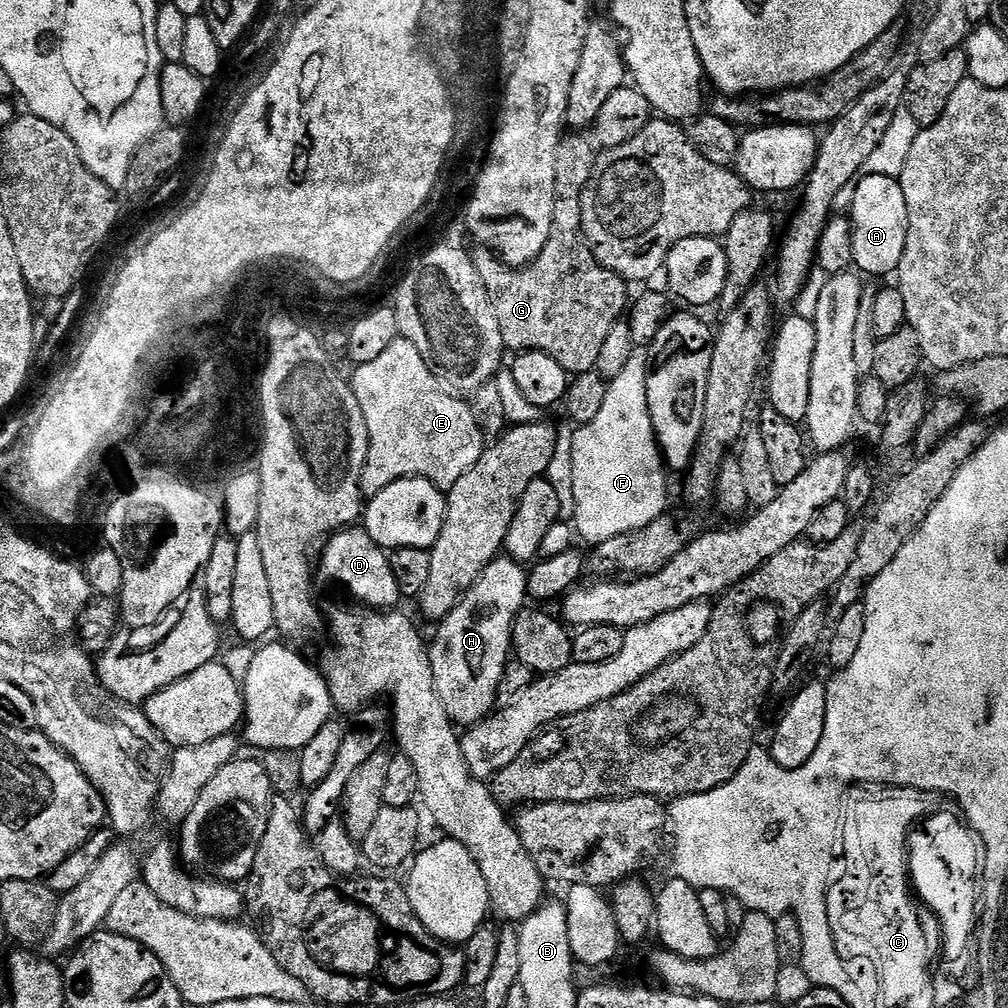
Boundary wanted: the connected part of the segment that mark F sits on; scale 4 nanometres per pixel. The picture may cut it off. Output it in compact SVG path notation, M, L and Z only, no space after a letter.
M633 351L622 374L618 374L618 378L609 383L602 411L591 422L579 425L575 429L576 437L573 436L571 427L561 427L557 431L554 458L551 459L546 478L557 491L560 520L574 520L575 535L579 539L581 536L588 546L607 542L609 538L618 538L618 534L630 534L630 530L638 530L642 526L650 526L650 522L663 516L669 507L669 473L666 471L664 453L654 434L650 406L646 402L649 363L647 351Z

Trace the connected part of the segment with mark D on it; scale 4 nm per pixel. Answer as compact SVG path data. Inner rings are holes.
M349 526L332 533L323 545L318 556L318 572L328 580L337 580L350 595L353 601L365 608L392 610L401 603L398 581L394 579L394 570L390 570L388 552L370 538L363 527Z

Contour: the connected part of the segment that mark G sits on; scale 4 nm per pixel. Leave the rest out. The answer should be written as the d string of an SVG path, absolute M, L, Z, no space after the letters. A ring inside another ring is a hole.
M565 135L558 146L552 233L536 261L525 268L512 268L486 247L477 247L477 252L471 253L476 272L482 278L486 294L494 306L505 349L512 351L513 348L516 354L545 352L570 374L595 369L606 334L621 323L630 304L629 297L623 296L625 285L612 274L605 275L604 280L604 292L608 296L564 296L564 284L582 283L584 276L580 272L594 268L592 252L580 230L580 199L590 174L594 174L598 152L593 141L584 136L587 135Z

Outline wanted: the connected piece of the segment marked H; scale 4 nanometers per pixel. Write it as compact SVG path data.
M500 554L490 561L486 570L482 570L478 582L474 582L472 589L460 599L458 606L454 606L451 614L439 621L437 628L440 629L436 632L436 641L433 644L431 641L430 653L438 696L454 725L480 724L497 707L498 682L502 682L502 674L512 650L512 627L516 615L526 607L528 599L528 572L525 565L507 554Z

